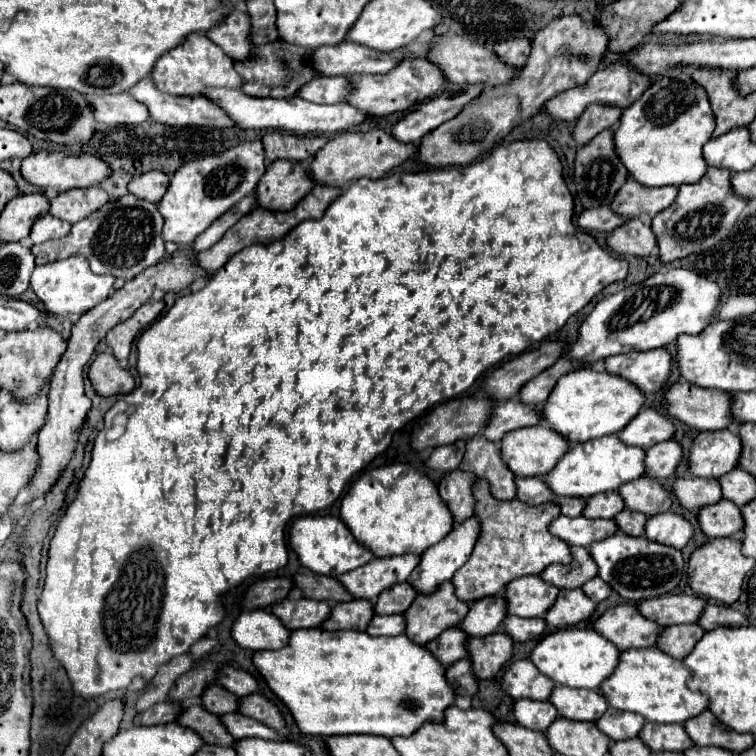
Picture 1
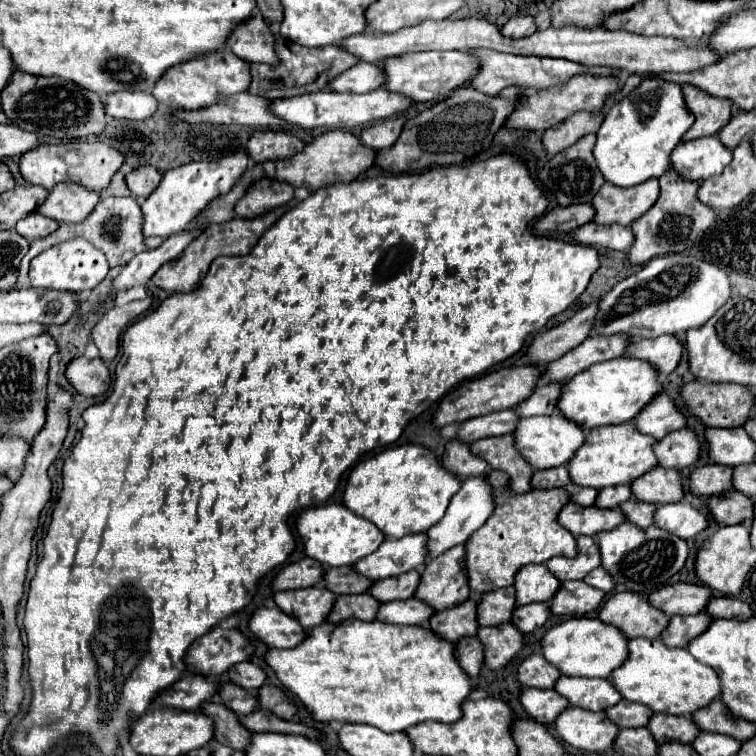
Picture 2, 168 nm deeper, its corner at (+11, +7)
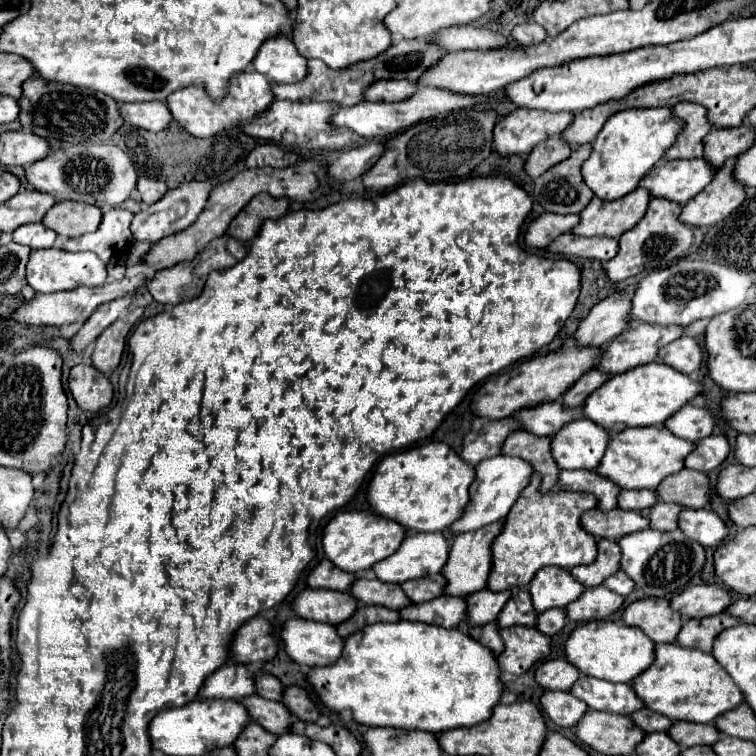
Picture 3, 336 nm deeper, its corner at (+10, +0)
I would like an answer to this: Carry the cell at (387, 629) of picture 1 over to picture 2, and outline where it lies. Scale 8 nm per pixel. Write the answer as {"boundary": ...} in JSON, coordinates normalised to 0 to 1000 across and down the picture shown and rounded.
{"boundary":[[[544,790],[536,795],[504,798],[496,819],[517,827],[557,827],[570,813],[573,813],[573,806],[567,800]]]}

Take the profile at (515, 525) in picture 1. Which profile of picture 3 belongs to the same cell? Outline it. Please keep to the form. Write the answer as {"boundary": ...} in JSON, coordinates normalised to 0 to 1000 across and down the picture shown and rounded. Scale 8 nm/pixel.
{"boundary":[[[706,624],[704,638],[690,651],[688,661],[672,680],[669,696],[664,706],[651,720],[651,757],[646,765],[646,778],[651,783],[664,780],[696,780],[704,770],[706,759],[720,749],[743,749],[759,751],[767,746],[780,746],[791,735],[788,712],[780,709],[770,693],[767,683],[791,669],[791,659],[783,651],[743,651],[730,648],[717,653],[714,651],[717,630]]]}

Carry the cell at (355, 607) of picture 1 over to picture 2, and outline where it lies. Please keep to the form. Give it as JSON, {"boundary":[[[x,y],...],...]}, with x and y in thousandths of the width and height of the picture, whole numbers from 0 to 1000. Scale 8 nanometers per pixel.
{"boundary":[[[488,784],[475,787],[448,787],[438,811],[433,813],[435,824],[451,824],[456,819],[475,819],[475,821],[493,821],[499,811],[501,795],[488,790]]]}

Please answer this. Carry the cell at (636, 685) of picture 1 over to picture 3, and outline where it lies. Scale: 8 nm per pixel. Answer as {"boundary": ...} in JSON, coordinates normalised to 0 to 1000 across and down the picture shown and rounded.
{"boundary":[[[868,852],[868,876],[849,889],[836,907],[860,939],[886,947],[886,952],[910,955],[944,955],[952,944],[974,937],[984,923],[981,913],[942,865],[897,852]]]}

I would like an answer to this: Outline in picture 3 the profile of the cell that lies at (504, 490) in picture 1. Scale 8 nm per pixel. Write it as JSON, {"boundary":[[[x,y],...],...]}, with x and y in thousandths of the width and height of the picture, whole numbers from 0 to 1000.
{"boundary":[[[685,569],[669,579],[664,601],[690,603],[693,608],[701,608],[706,622],[720,630],[714,651],[728,651],[735,643],[741,630],[741,619],[730,606],[728,587],[730,587],[730,579],[725,579],[725,593],[722,593],[722,577],[706,577],[701,571]]]}

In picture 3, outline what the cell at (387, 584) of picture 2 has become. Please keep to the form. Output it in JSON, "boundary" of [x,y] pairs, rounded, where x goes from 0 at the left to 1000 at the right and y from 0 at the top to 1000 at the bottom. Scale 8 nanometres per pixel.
{"boundary":[[[585,759],[561,762],[561,765],[534,770],[532,778],[542,788],[542,794],[556,799],[556,796],[566,796],[566,794],[574,794],[574,791],[585,788],[587,780],[590,780],[590,765]]]}

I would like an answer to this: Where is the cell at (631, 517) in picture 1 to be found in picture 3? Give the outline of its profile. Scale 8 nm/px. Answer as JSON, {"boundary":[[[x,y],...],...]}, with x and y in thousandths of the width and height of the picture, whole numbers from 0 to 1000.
{"boundary":[[[870,664],[860,672],[857,685],[860,685],[860,696],[876,704],[886,704],[897,698],[897,680],[905,672],[899,667],[884,667],[884,664]]]}

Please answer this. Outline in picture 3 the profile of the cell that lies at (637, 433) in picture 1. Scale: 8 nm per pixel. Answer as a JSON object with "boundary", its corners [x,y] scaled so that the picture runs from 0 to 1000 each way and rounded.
{"boundary":[[[910,534],[902,540],[902,545],[892,548],[889,556],[881,558],[881,563],[905,582],[923,585],[929,579],[937,579],[947,566],[947,550],[937,540],[923,540]]]}

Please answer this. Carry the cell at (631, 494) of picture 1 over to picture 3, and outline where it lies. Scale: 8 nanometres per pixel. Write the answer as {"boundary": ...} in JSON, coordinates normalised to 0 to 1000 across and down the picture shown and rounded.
{"boundary":[[[905,619],[897,630],[884,630],[870,643],[876,664],[894,664],[905,672],[934,672],[939,667],[939,632],[931,624]]]}

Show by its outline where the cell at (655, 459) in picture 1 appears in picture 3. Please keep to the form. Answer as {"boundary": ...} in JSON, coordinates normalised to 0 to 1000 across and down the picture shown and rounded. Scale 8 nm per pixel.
{"boundary":[[[942,574],[934,582],[921,585],[923,593],[907,606],[907,619],[939,624],[950,619],[966,601],[966,587],[958,574]]]}

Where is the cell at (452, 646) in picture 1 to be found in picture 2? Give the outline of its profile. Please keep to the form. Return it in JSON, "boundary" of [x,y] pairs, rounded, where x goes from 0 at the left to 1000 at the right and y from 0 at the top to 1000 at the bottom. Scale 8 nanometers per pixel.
{"boundary":[[[615,795],[607,803],[578,808],[567,819],[567,832],[589,848],[604,851],[610,843],[626,843],[631,837],[631,798]]]}

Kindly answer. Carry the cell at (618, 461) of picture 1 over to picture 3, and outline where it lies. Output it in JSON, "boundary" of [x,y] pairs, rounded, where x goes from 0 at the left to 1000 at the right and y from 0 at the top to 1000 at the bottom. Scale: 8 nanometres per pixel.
{"boundary":[[[854,563],[854,566],[828,566],[817,574],[810,574],[807,593],[796,606],[791,619],[794,630],[810,632],[825,648],[849,648],[868,646],[881,630],[894,627],[905,619],[905,606],[918,595],[918,587],[902,579],[894,579],[884,566]]]}

